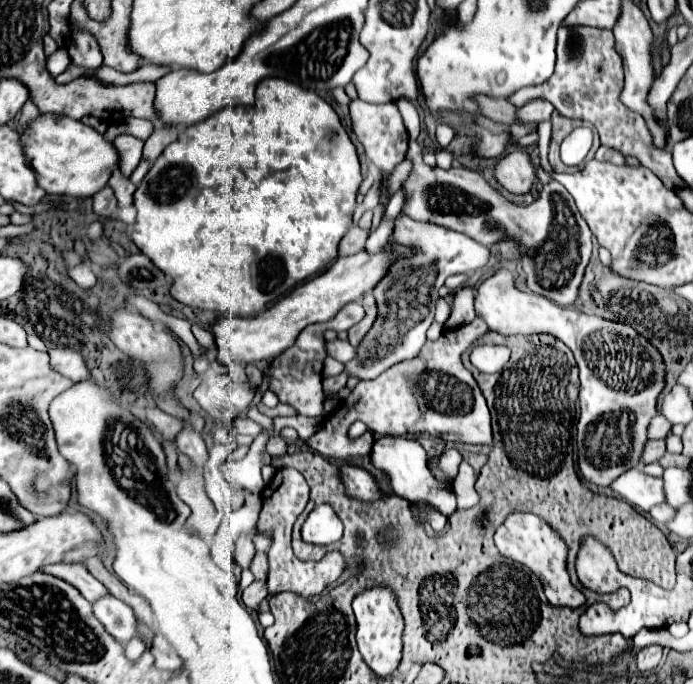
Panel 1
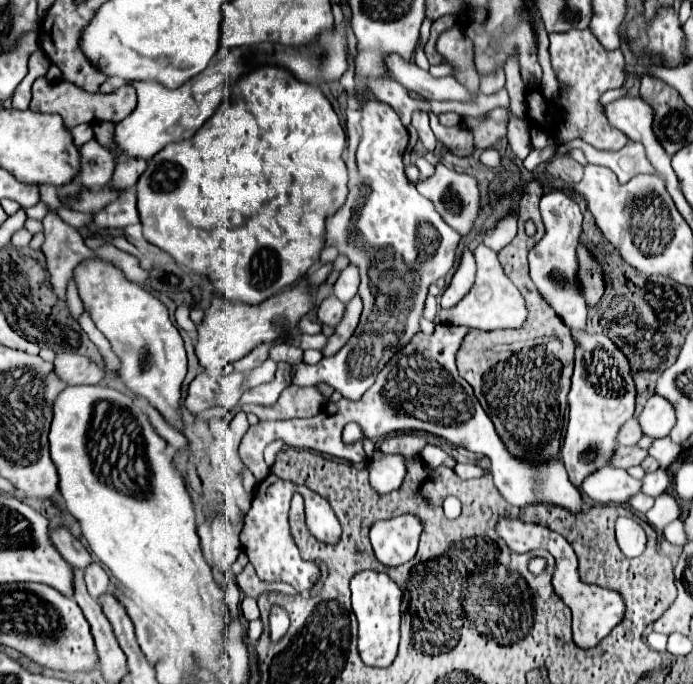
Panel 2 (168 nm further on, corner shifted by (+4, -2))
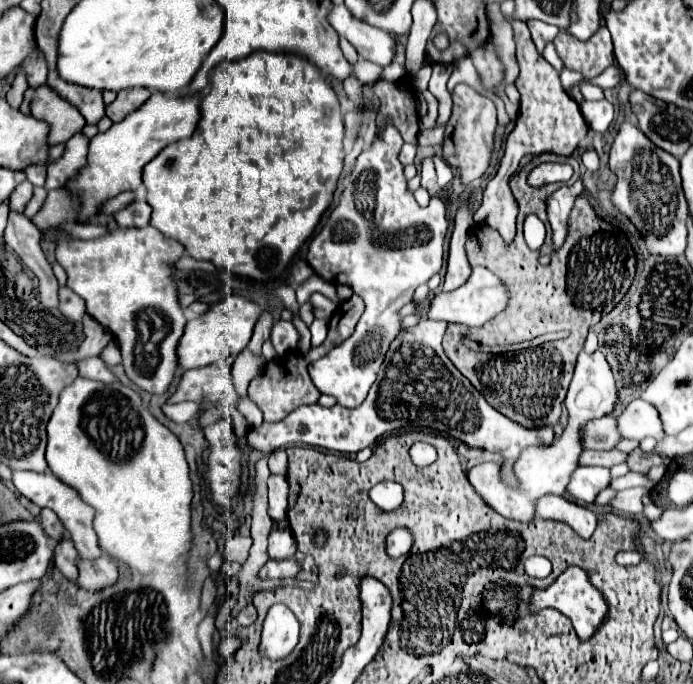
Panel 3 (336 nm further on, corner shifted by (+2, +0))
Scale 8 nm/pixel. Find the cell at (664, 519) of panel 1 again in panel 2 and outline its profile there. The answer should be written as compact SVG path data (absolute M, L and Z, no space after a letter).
M643 493L634 495L629 501L630 508L641 515L645 515L646 511L650 510L653 505L654 498Z

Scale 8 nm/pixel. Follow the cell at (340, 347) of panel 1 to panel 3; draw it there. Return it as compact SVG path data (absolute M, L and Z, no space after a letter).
M278 321L272 327L272 345L280 357L294 351L298 341L300 341L300 333L290 321Z

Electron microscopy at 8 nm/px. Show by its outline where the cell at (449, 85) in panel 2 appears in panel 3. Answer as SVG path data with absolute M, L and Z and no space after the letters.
M334 5L328 17L332 27L338 31L338 35L346 37L356 47L360 57L380 67L388 67L394 61L396 41L392 35L376 27L368 27L368 23L360 23L358 19L352 19L350 11L344 5Z

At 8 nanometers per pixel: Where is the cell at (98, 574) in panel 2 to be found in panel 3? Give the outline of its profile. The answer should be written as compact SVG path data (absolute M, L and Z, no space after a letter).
M14 471L12 473L12 483L14 487L18 489L18 493L26 499L30 499L32 503L40 505L40 507L48 507L52 509L60 521L64 523L66 531L68 531L68 537L72 539L76 551L78 551L78 557L84 559L84 561L96 561L98 557L102 557L102 551L98 547L98 539L96 539L96 531L92 529L92 519L94 519L94 511L92 507L84 505L82 499L76 495L76 491L72 491L68 485L60 483L52 473L32 473L32 471Z

